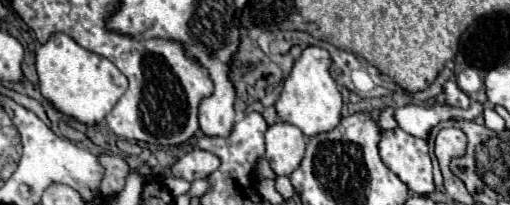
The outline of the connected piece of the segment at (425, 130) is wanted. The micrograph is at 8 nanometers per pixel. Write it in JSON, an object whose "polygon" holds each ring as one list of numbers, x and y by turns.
{"polygon":[[436,102,434,106,424,104,408,104,396,110,396,122,398,126,418,138,428,138,430,128,434,128,442,120,460,118,462,110,458,108,446,108,442,102]]}

